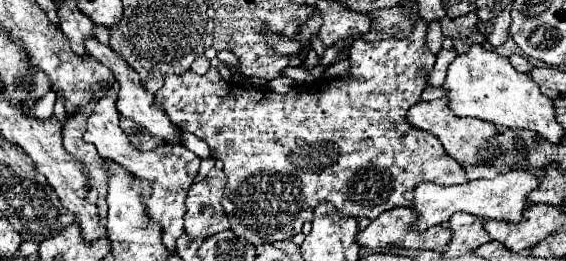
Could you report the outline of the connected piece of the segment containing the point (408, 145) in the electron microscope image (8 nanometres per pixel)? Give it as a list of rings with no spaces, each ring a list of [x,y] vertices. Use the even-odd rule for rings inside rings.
[[[419,19],[411,31],[411,35],[407,39],[391,39],[391,41],[363,41],[357,39],[349,51],[349,77],[343,79],[317,79],[311,85],[297,85],[293,89],[289,89],[287,93],[275,93],[267,87],[261,89],[243,89],[243,85],[239,83],[225,83],[219,75],[219,71],[215,67],[211,67],[207,71],[207,75],[195,75],[193,71],[185,71],[183,75],[169,75],[165,77],[163,87],[155,93],[153,103],[163,109],[169,119],[183,131],[189,131],[193,135],[197,135],[199,139],[203,139],[209,149],[213,149],[213,159],[221,159],[223,171],[227,175],[227,185],[223,191],[223,199],[221,205],[227,213],[227,219],[231,223],[231,229],[247,239],[253,245],[261,245],[261,243],[273,243],[273,241],[283,241],[283,239],[293,239],[297,233],[301,233],[303,223],[313,219],[313,211],[319,203],[333,203],[335,209],[341,213],[341,217],[367,217],[367,219],[377,219],[381,213],[393,209],[393,207],[413,207],[413,189],[419,183],[425,181],[433,181],[437,185],[457,185],[457,183],[465,183],[465,171],[463,167],[445,153],[443,145],[437,141],[437,137],[433,137],[431,133],[421,133],[421,129],[413,129],[405,117],[407,109],[411,105],[415,105],[421,99],[421,93],[427,85],[427,73],[433,69],[435,65],[435,55],[427,49],[425,39],[427,39],[427,27],[429,23]]]

